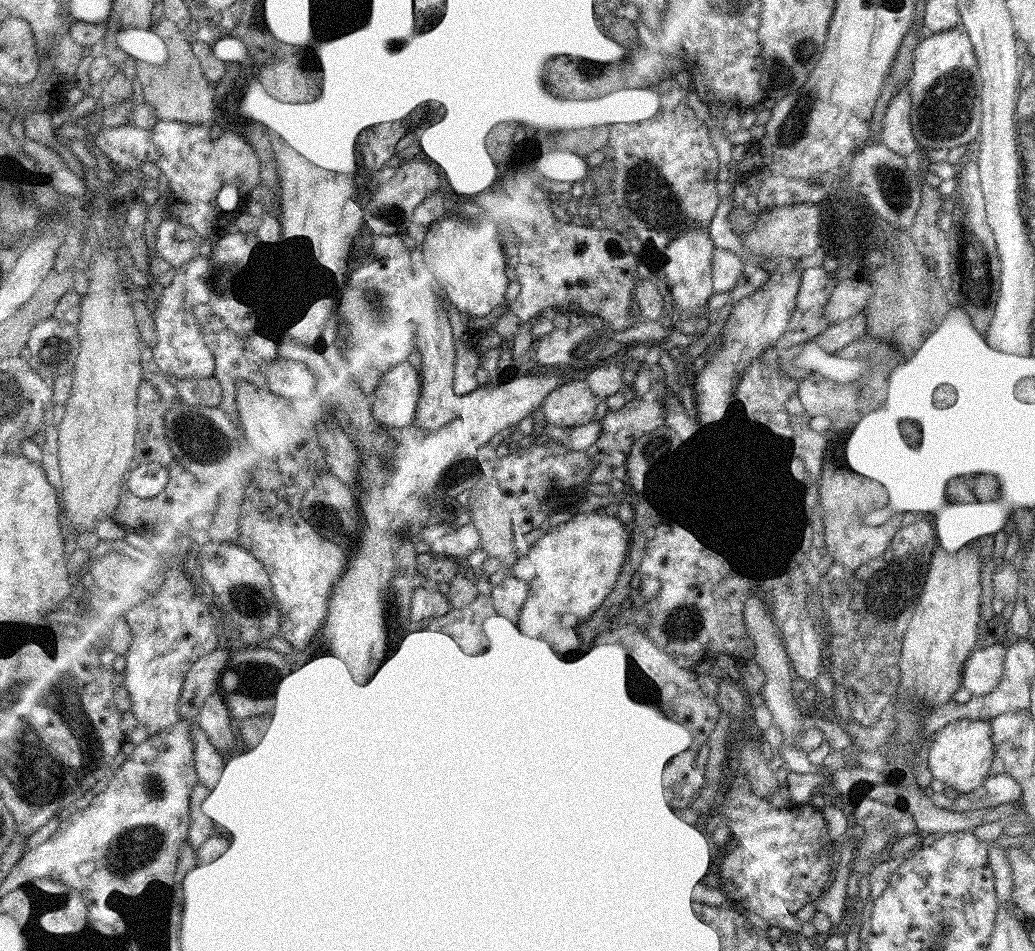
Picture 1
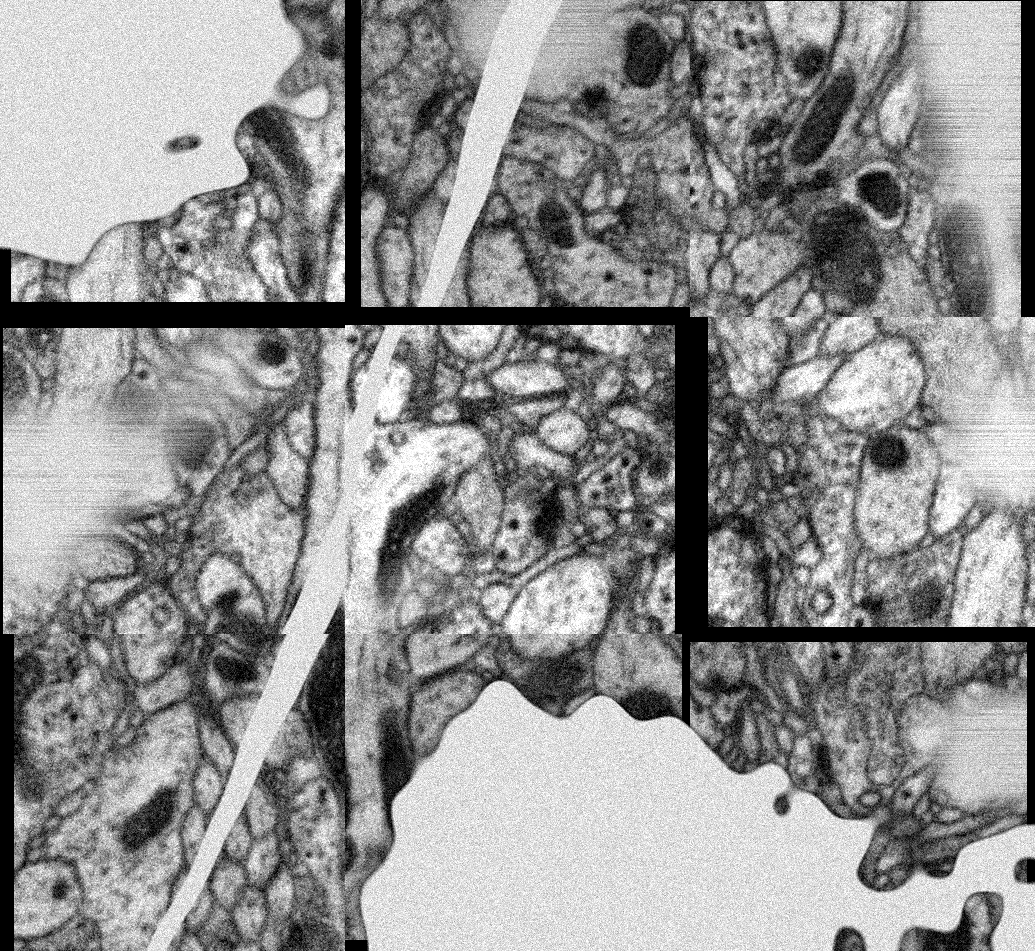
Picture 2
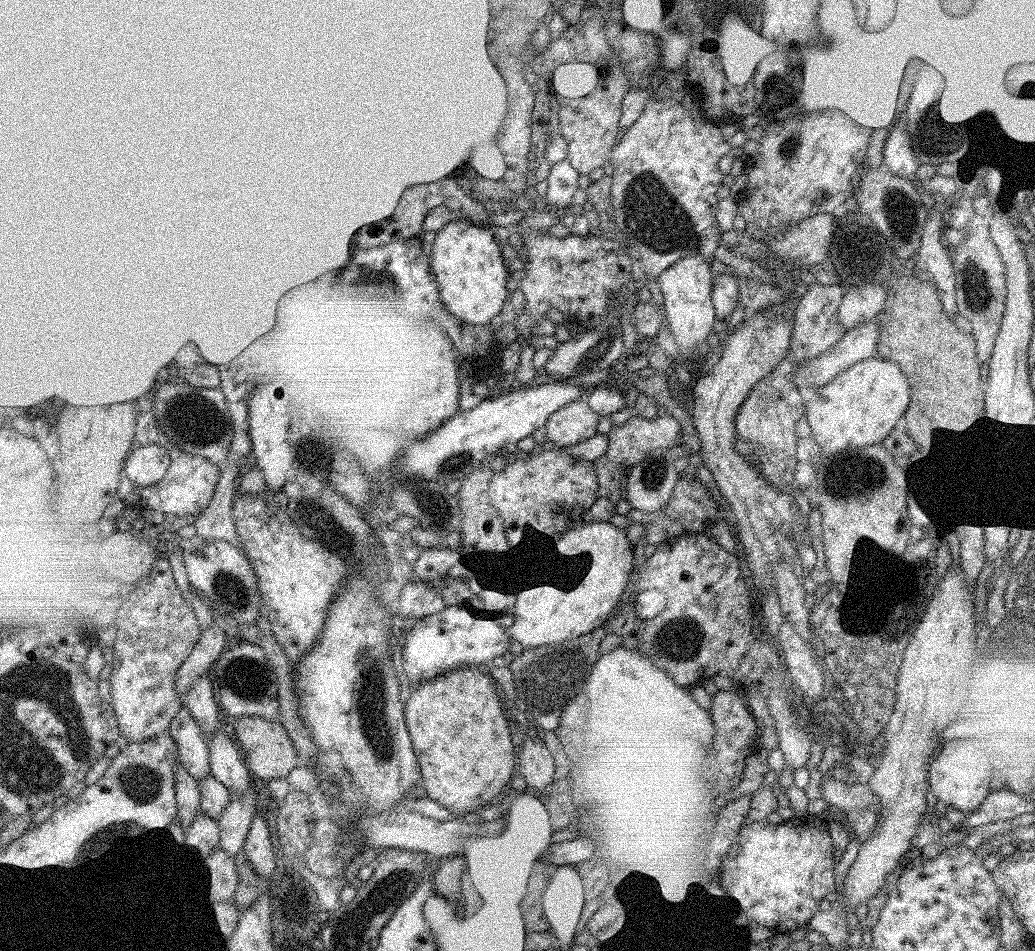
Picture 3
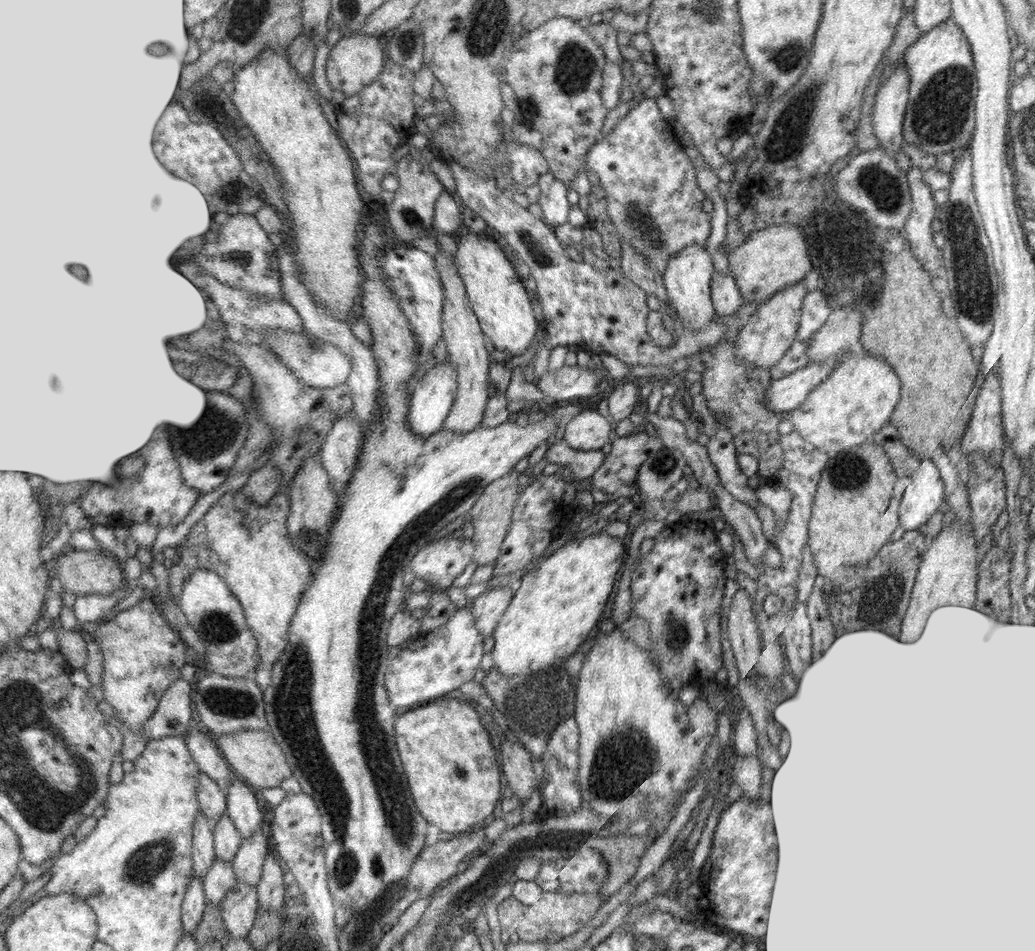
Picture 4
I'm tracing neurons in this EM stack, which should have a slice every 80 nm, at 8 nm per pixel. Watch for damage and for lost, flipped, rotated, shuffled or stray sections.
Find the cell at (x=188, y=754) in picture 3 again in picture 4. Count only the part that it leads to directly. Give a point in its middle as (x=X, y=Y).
(x=211, y=797)

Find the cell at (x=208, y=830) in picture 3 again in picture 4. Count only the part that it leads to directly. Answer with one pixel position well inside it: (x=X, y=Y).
(x=219, y=881)

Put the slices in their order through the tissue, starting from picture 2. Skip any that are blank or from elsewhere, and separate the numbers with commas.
2, 4, 1, 3

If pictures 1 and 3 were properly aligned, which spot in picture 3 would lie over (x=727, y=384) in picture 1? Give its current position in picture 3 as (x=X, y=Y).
(x=727, y=399)

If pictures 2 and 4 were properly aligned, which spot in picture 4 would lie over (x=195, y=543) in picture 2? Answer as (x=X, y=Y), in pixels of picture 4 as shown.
(x=185, y=559)

